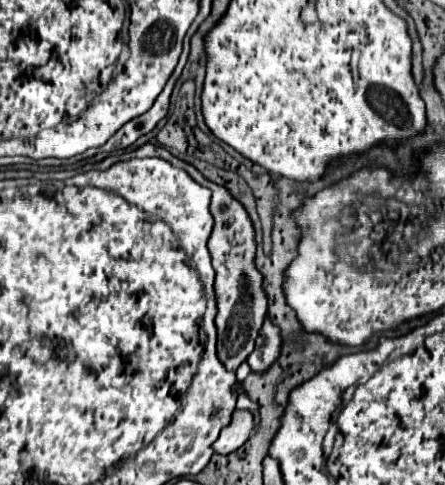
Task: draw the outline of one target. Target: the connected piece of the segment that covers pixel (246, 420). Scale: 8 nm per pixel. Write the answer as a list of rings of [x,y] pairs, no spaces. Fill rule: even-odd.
[[[234,410],[230,424],[220,432],[220,438],[214,444],[214,452],[230,454],[238,450],[254,430],[254,414],[250,410]]]

